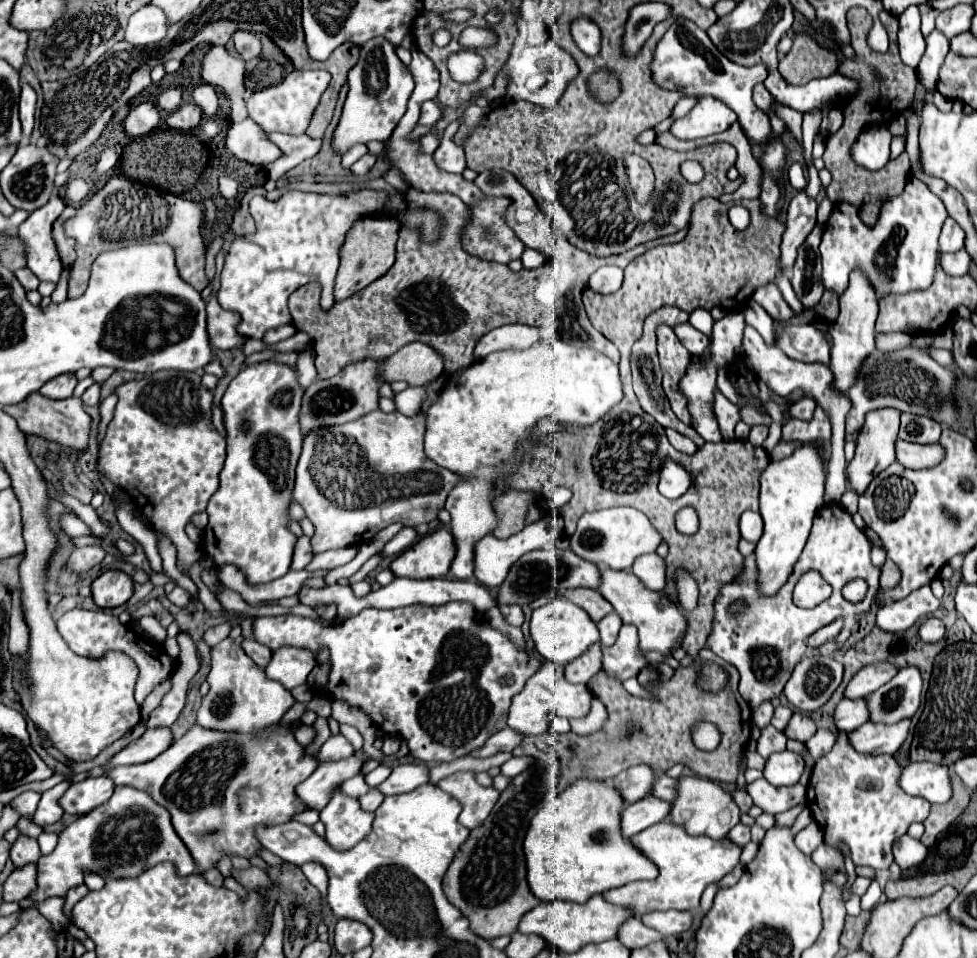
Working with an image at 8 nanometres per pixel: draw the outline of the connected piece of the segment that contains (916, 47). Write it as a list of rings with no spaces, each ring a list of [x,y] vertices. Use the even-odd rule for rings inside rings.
[[[910,5],[900,17],[900,31],[898,31],[898,45],[900,57],[906,65],[914,67],[920,63],[920,55],[926,49],[926,41],[920,33],[920,13],[916,5]]]

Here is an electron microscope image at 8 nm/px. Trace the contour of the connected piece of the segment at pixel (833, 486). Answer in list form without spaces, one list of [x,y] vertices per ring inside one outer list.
[[[746,325],[744,329],[744,343],[742,343],[742,359],[746,361],[746,365],[756,373],[756,377],[760,381],[764,381],[772,391],[776,391],[776,395],[788,395],[792,393],[794,389],[802,387],[806,391],[808,397],[816,399],[818,405],[824,407],[824,411],[828,413],[830,417],[830,423],[832,423],[832,455],[830,455],[830,461],[828,461],[828,479],[826,479],[826,501],[838,501],[842,497],[842,493],[846,491],[846,475],[844,475],[844,469],[846,469],[846,459],[844,459],[844,417],[846,413],[850,411],[850,399],[846,395],[840,395],[838,391],[834,391],[830,387],[830,369],[826,365],[820,365],[820,363],[802,363],[802,361],[794,361],[790,359],[786,353],[778,351],[778,347],[768,347],[762,339],[762,335]]]

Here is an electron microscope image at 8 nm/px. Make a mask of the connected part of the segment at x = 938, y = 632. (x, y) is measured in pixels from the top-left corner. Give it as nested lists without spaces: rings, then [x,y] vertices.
[[[928,617],[920,629],[918,629],[918,637],[924,641],[924,643],[934,643],[934,641],[940,641],[944,637],[944,623],[936,617]]]

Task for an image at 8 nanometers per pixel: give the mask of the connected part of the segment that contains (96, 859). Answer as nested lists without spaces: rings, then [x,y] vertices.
[[[130,785],[114,787],[114,795],[110,797],[110,801],[72,821],[58,835],[56,849],[50,855],[40,857],[40,861],[36,863],[36,889],[28,899],[44,901],[48,897],[66,897],[68,889],[84,883],[86,871],[102,877],[124,879],[136,877],[164,861],[174,863],[176,875],[180,877],[192,875],[196,871],[194,859],[190,859],[186,845],[176,835],[170,823],[170,813],[146,791],[134,789]]]

